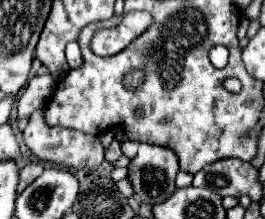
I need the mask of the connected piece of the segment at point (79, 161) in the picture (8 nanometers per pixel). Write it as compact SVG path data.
M36 110L30 116L28 126L24 130L24 142L38 160L60 164L66 168L82 168L82 170L98 168L104 162L104 148L96 136L86 136L82 132L74 132L74 130L66 130L66 128L50 128L42 120L42 110Z

